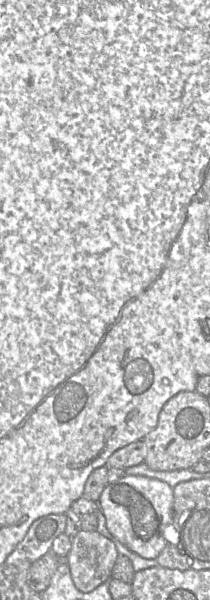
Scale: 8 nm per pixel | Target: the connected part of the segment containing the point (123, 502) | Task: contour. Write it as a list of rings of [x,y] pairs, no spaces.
[[[128,475],[105,486],[98,500],[108,531],[129,550],[146,559],[156,559],[166,545],[164,530],[173,517],[173,488],[145,476]]]

